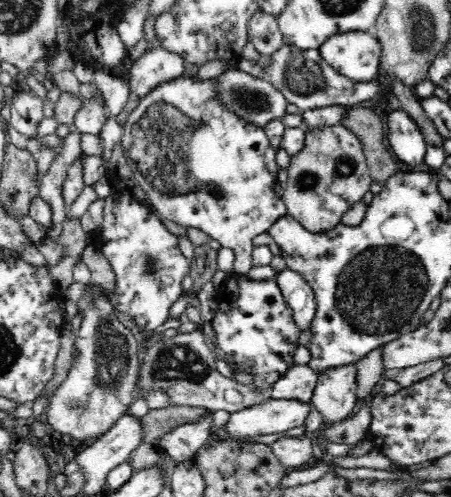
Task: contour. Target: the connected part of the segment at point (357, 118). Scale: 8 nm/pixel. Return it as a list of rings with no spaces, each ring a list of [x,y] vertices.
[[[354,106],[352,108],[345,109],[345,115],[340,121],[345,129],[354,132],[354,135],[360,140],[362,149],[366,157],[367,164],[369,165],[369,174],[373,181],[384,183],[389,177],[392,177],[398,170],[396,168],[396,162],[392,158],[392,153],[388,150],[388,146],[384,146],[384,129],[382,129],[382,119],[376,111],[372,109],[366,109],[361,106]]]

